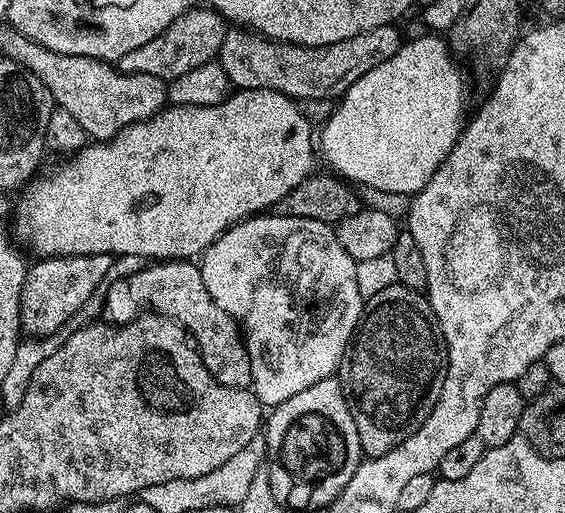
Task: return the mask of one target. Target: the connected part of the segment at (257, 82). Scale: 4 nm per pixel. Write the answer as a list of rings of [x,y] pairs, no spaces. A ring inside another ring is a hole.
[[[396,24],[375,27],[371,31],[363,31],[351,39],[343,39],[339,43],[331,43],[323,47],[305,47],[288,45],[286,41],[270,41],[252,31],[241,27],[233,27],[226,32],[219,63],[227,75],[230,86],[238,89],[274,89],[286,93],[288,97],[314,97],[317,101],[325,101],[328,97],[340,98],[367,71],[379,67],[403,44],[403,36]]]

